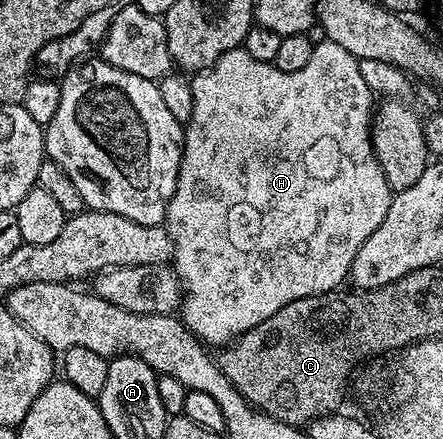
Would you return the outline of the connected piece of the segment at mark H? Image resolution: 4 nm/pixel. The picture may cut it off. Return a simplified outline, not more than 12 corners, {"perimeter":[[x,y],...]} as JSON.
{"perimeter":[[196,73],[164,228],[186,328],[228,346],[349,280],[395,195],[375,95]]}

